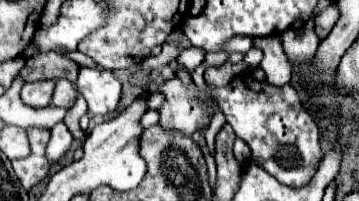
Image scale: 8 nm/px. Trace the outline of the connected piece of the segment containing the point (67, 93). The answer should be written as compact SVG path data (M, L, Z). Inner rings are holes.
M62 78L56 82L54 88L54 96L52 96L52 104L60 106L60 108L72 108L76 102L76 88L70 80Z

